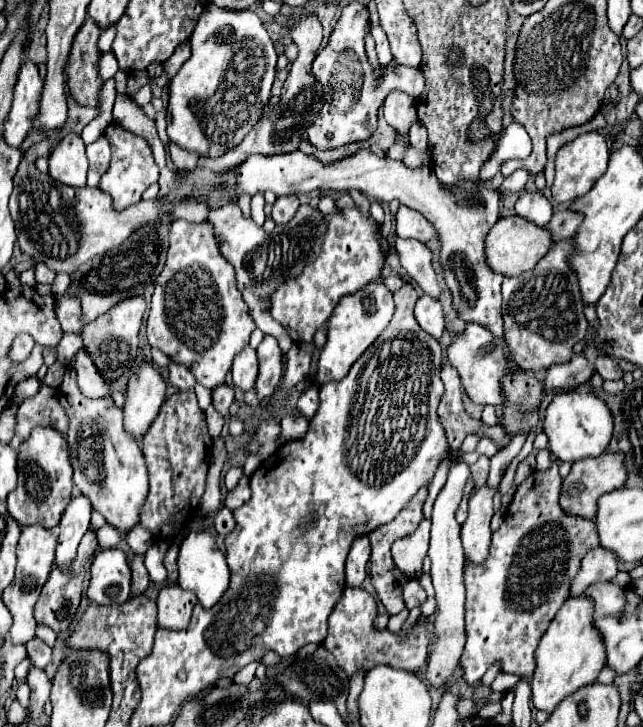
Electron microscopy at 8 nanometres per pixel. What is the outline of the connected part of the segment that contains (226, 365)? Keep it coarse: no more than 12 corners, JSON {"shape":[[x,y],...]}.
{"shape":[[175,221],[151,347],[225,381],[255,323],[213,227]]}

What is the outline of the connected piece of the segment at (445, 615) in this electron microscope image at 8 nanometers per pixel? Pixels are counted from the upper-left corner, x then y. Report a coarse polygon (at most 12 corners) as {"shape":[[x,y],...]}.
{"shape":[[469,465],[449,467],[433,507],[431,577],[437,597],[427,677],[447,685],[465,643],[461,525]]}

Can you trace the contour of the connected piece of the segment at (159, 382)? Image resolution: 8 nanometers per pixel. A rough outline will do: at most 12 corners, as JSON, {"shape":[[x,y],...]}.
{"shape":[[153,363],[129,379],[125,429],[141,439],[165,401]]}

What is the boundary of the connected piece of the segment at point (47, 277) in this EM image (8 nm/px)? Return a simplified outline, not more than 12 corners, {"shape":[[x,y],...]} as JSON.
{"shape":[[37,263],[37,283],[53,283],[55,271]]}

